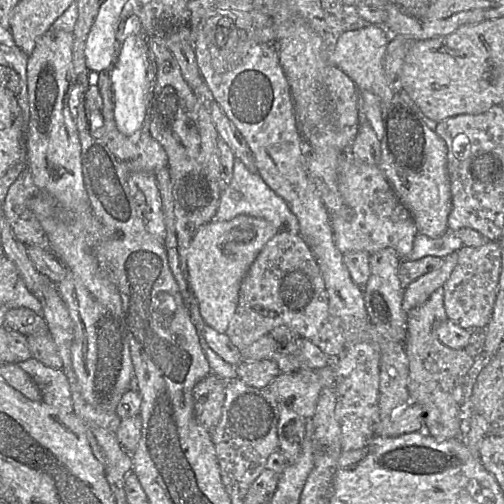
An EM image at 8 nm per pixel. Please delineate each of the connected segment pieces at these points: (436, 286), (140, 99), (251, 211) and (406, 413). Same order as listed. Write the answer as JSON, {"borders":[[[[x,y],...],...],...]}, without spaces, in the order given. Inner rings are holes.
{"borders":[[[[451,253],[443,258],[435,270],[410,283],[403,290],[402,310],[408,314],[414,308],[425,303],[435,291],[441,290],[454,270],[457,259],[457,253]]],[[[127,36],[117,51],[115,63],[109,73],[113,90],[114,118],[119,130],[127,130],[125,134],[131,134],[142,128],[150,105],[148,69],[151,65],[151,58],[147,53],[145,59],[145,49],[144,36]]],[[[236,158],[233,165],[232,179],[221,193],[219,206],[212,221],[228,221],[238,215],[263,218],[280,231],[299,233],[298,219],[286,201],[273,191],[258,173],[252,172],[241,160]]],[[[405,403],[395,409],[388,416],[380,416],[373,425],[373,434],[393,437],[404,433],[424,431],[425,414],[417,403]]]]}

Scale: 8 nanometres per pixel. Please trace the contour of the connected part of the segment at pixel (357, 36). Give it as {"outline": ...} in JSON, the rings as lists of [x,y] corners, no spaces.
{"outline":[[[376,25],[343,32],[337,40],[334,51],[328,57],[328,64],[342,70],[360,90],[371,91],[381,100],[391,100],[398,93],[386,80],[383,68],[389,35],[391,34]]]}

